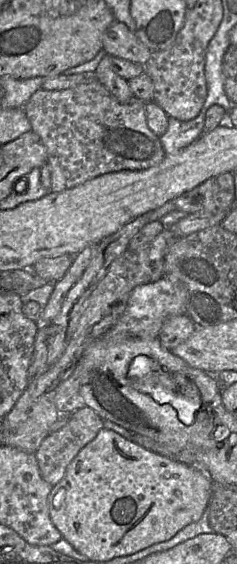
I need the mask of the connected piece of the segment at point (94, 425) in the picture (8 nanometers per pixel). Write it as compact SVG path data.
M87 406L67 415L66 423L56 431L50 433L42 441L35 455L42 478L52 487L65 475L67 466L80 450L91 442L103 429L103 421L95 411Z

